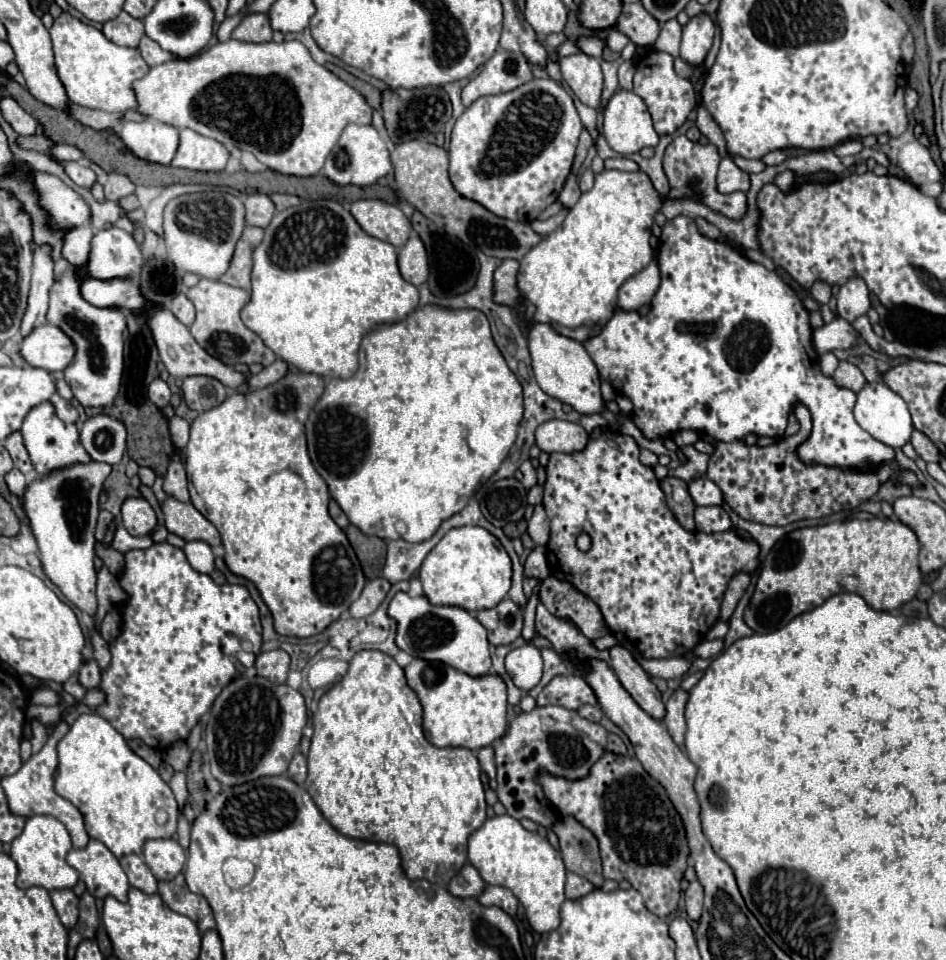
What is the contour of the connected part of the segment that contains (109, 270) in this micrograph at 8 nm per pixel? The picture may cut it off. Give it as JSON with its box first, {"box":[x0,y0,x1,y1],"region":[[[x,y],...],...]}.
{"box":[85,227,143,281],"region":[[[109,227],[93,235],[85,275],[99,281],[133,279],[139,275],[141,265],[143,253],[133,235],[119,227]]]}

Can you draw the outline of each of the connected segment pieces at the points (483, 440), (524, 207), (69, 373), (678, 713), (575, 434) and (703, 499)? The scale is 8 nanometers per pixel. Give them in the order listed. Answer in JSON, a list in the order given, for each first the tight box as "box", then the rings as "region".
[{"box":[305,305,523,543],"region":[[[423,305],[417,307],[413,313],[409,313],[403,321],[381,323],[363,337],[357,373],[349,379],[331,379],[327,383],[323,395],[309,413],[305,429],[309,457],[317,473],[327,481],[329,493],[355,527],[359,527],[365,535],[377,535],[381,539],[405,539],[411,543],[421,543],[429,539],[445,519],[459,513],[471,499],[475,487],[481,481],[489,479],[501,467],[511,445],[515,443],[521,417],[523,417],[523,387],[515,377],[515,373],[509,369],[501,351],[497,349],[485,313],[477,309],[445,309],[437,305]]]},{"box":[448,79,581,223],"region":[[[533,79],[509,93],[481,97],[465,109],[453,127],[448,149],[449,179],[459,195],[483,205],[497,217],[523,223],[529,223],[533,217],[535,221],[547,209],[547,199],[549,205],[557,201],[559,191],[571,173],[581,127],[573,99],[553,79]]]},{"box":[47,267,125,407],"region":[[[69,267],[59,279],[53,281],[47,323],[59,327],[75,345],[75,357],[63,371],[75,399],[83,407],[111,405],[117,397],[123,375],[123,329],[125,313],[121,307],[95,307],[81,295],[81,277],[77,267]]]},{"box":[663,689,689,747],"region":[[[677,689],[671,699],[667,701],[667,715],[663,719],[667,731],[671,733],[673,741],[683,747],[685,743],[685,729],[687,729],[687,723],[685,723],[685,705],[687,705],[687,699],[689,699],[689,693],[683,691],[683,689]]]},{"box":[535,419,587,453],"region":[[[551,419],[537,427],[535,431],[535,443],[541,451],[553,453],[575,453],[581,451],[587,445],[587,431],[579,423]]]},{"box":[689,477,723,505],"region":[[[707,477],[693,479],[689,483],[689,493],[691,493],[695,505],[723,505],[721,489]]]}]

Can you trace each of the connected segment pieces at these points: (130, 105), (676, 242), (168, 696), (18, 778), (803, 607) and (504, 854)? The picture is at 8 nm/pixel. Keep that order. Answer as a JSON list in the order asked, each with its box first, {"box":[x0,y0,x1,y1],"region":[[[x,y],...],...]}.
[{"box":[49,11,149,113],"region":[[[63,11],[55,19],[49,33],[51,33],[51,43],[53,43],[57,75],[71,103],[89,107],[89,109],[109,111],[109,113],[135,109],[137,103],[133,97],[131,83],[135,79],[141,79],[149,71],[149,65],[145,65],[137,49],[113,45],[111,41],[105,39],[105,35],[99,29],[73,17],[67,11]]]},{"box":[583,215,895,465],"region":[[[683,215],[675,217],[673,221],[669,221],[663,227],[663,233],[661,233],[661,239],[659,239],[659,267],[661,267],[661,287],[657,289],[657,293],[651,301],[651,311],[647,315],[641,315],[639,311],[615,309],[613,317],[603,325],[601,333],[583,343],[589,357],[595,361],[595,365],[599,369],[599,377],[603,381],[609,381],[615,387],[617,393],[631,399],[631,403],[633,403],[631,421],[637,425],[637,429],[643,433],[643,437],[663,441],[663,439],[671,439],[675,433],[679,433],[683,429],[705,431],[715,441],[735,441],[735,439],[743,439],[749,433],[775,437],[775,435],[783,435],[783,431],[787,427],[787,417],[791,413],[791,407],[795,407],[795,403],[803,403],[811,411],[813,429],[809,440],[798,447],[797,455],[807,465],[817,465],[817,463],[821,463],[821,465],[865,465],[865,461],[891,461],[893,459],[895,453],[893,453],[891,447],[879,443],[877,439],[873,439],[867,431],[863,431],[857,425],[857,421],[853,417],[853,405],[855,405],[857,395],[849,389],[837,387],[831,377],[825,377],[821,373],[819,357],[817,357],[817,351],[813,349],[813,341],[811,341],[813,329],[811,329],[811,323],[809,323],[809,311],[803,307],[803,303],[795,295],[795,291],[787,283],[783,283],[773,271],[767,271],[763,265],[745,259],[733,247],[701,235],[695,227],[695,221],[691,217],[683,217]]]},{"box":[97,543,261,749],"region":[[[155,543],[153,547],[149,549],[143,549],[143,551],[129,551],[125,553],[125,573],[121,575],[119,579],[121,587],[129,593],[129,601],[127,605],[123,605],[123,631],[121,635],[115,639],[115,643],[111,645],[111,655],[113,655],[113,661],[109,665],[109,669],[103,671],[103,679],[101,679],[101,691],[105,691],[107,695],[107,701],[105,705],[97,707],[97,713],[101,717],[105,717],[125,739],[133,739],[133,737],[139,737],[143,739],[149,747],[153,749],[165,749],[169,747],[173,741],[177,739],[187,739],[189,731],[193,729],[193,725],[205,715],[205,711],[211,709],[217,693],[221,693],[221,689],[229,683],[229,679],[233,677],[235,673],[235,665],[231,665],[231,659],[229,655],[237,655],[239,661],[243,661],[243,665],[253,665],[255,663],[255,657],[261,649],[261,621],[259,621],[259,609],[255,605],[255,601],[251,599],[249,591],[241,585],[217,585],[209,575],[203,575],[203,573],[197,573],[191,569],[191,565],[187,563],[187,557],[181,549],[169,545],[169,543]]]},{"box":[1,719,89,849],"region":[[[61,719],[55,727],[55,731],[51,733],[47,745],[37,753],[37,755],[31,755],[31,759],[27,763],[23,763],[23,767],[15,773],[15,775],[9,775],[9,777],[3,777],[1,785],[5,789],[5,795],[7,795],[7,801],[9,801],[9,809],[21,817],[33,817],[33,815],[51,815],[55,819],[59,819],[71,839],[73,839],[73,847],[75,849],[83,849],[87,847],[89,843],[89,835],[87,835],[87,829],[85,829],[85,819],[81,815],[81,811],[67,799],[63,799],[61,795],[55,793],[55,777],[57,777],[57,743],[63,739],[63,735],[69,731],[69,725],[65,719]]]},{"box":[745,511,921,633],"region":[[[859,511],[849,515],[843,521],[835,521],[814,527],[803,527],[781,537],[761,565],[761,573],[755,585],[755,593],[751,603],[745,609],[745,623],[755,633],[771,633],[785,627],[793,617],[823,605],[829,597],[837,593],[857,593],[865,597],[865,601],[879,611],[891,611],[911,601],[921,585],[921,571],[917,563],[919,543],[917,535],[903,525],[901,521],[891,521],[885,515],[871,515],[867,511]]]},{"box":[469,815,565,933],"region":[[[497,815],[497,817],[487,819],[469,837],[469,863],[479,871],[481,879],[485,883],[489,883],[489,885],[503,885],[503,887],[513,891],[513,895],[525,907],[525,915],[527,915],[529,925],[537,933],[549,933],[549,931],[557,929],[557,925],[561,923],[559,909],[561,909],[561,903],[565,901],[565,891],[563,891],[563,887],[565,887],[565,865],[563,865],[561,853],[547,841],[547,837],[543,837],[543,835],[539,835],[535,831],[527,831],[511,815]]]}]

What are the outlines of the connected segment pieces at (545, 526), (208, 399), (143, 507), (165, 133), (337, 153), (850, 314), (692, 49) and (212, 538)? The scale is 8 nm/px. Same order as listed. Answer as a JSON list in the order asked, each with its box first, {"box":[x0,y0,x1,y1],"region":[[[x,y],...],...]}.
[{"box":[527,505,550,546],"region":[[[535,505],[533,517],[527,521],[527,532],[537,546],[547,545],[550,537],[549,519],[541,505]]]},{"box":[183,377,227,411],"region":[[[213,377],[183,379],[183,399],[193,411],[209,411],[227,399],[227,387]]]},{"box":[121,497,157,537],"region":[[[143,497],[127,499],[121,507],[121,515],[123,515],[123,527],[135,537],[151,535],[157,527],[157,515]]]},{"box":[119,119,179,165],"region":[[[153,119],[123,123],[119,137],[137,157],[163,165],[173,161],[179,147],[179,129]]]},{"box":[323,125,391,185],"region":[[[347,125],[341,139],[329,153],[323,173],[339,185],[373,185],[391,171],[389,151],[373,125]]]},{"box":[837,279,869,323],"region":[[[849,279],[845,285],[841,285],[837,295],[837,315],[849,323],[853,323],[857,317],[865,315],[869,309],[869,291],[865,281],[861,279]]]},{"box":[681,13,715,67],"region":[[[701,13],[689,19],[689,23],[683,27],[681,59],[693,67],[701,65],[713,45],[713,35],[715,35],[715,23],[709,15]]]},{"box":[161,497,221,547],"region":[[[167,497],[161,505],[165,515],[165,527],[169,533],[179,535],[185,541],[201,539],[209,543],[211,547],[221,543],[221,537],[213,523],[209,523],[195,507],[193,503],[181,503],[173,497]]]}]

